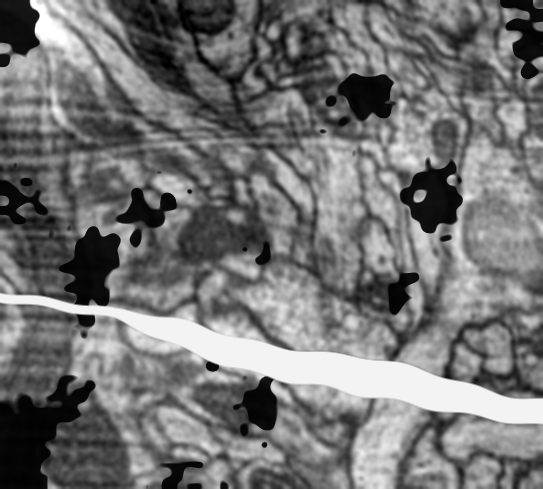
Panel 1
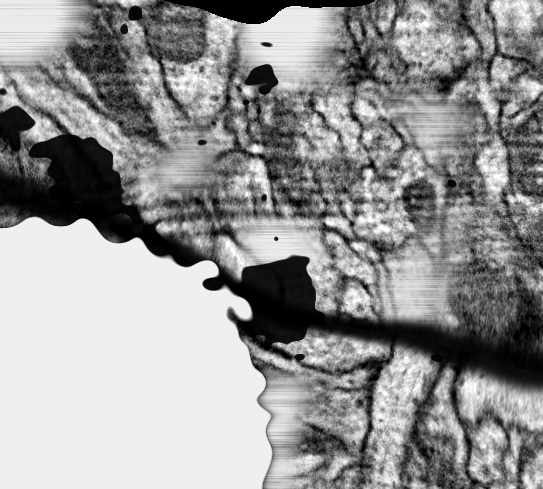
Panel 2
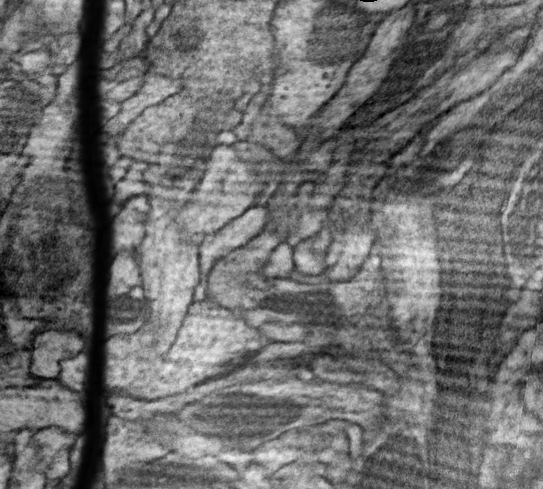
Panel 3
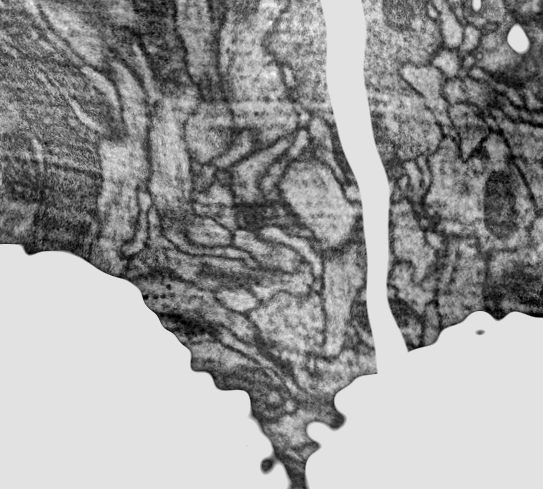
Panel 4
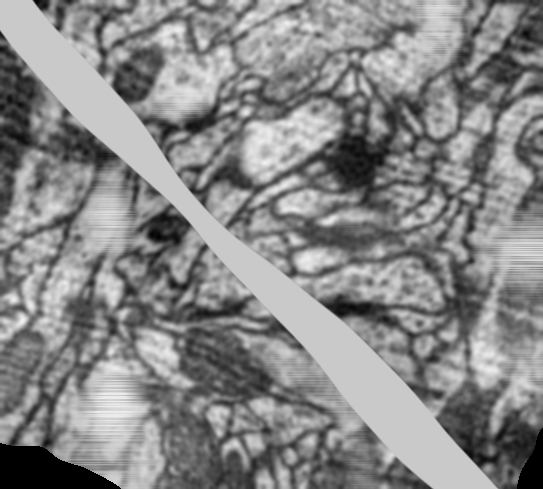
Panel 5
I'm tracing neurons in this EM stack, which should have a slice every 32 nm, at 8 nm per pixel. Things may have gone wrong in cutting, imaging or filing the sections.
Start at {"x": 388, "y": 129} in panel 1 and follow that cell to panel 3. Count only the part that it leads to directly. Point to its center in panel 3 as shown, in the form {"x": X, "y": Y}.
{"x": 117, "y": 171}

